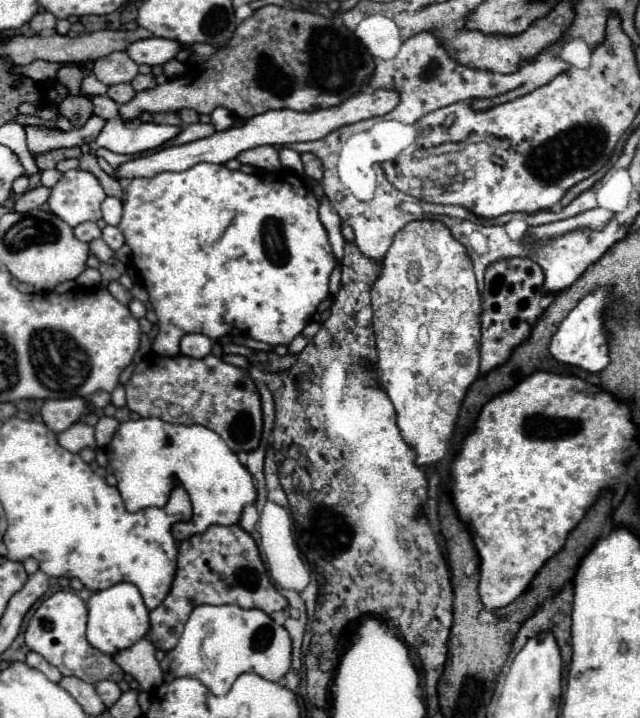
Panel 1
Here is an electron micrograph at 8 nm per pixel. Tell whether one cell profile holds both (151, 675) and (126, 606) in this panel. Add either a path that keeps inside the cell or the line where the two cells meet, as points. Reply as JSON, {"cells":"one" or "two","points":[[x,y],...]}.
{"cells":"two","points":[[113,657],[118,652],[127,650],[142,638],[147,637]]}

